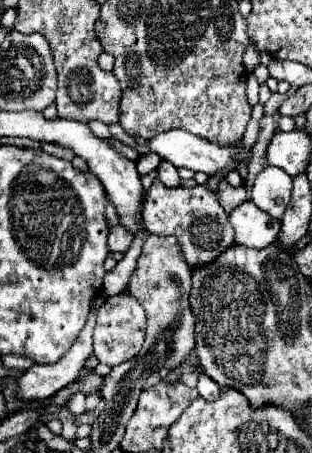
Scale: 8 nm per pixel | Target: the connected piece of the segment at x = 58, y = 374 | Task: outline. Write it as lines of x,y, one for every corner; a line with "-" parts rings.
90,314
80,338
72,344
68,354
56,364
34,364
20,378
16,378
16,398
22,402
28,400
46,400
54,396
58,390
68,386
78,372
84,368
86,358
92,354
92,330
96,318

